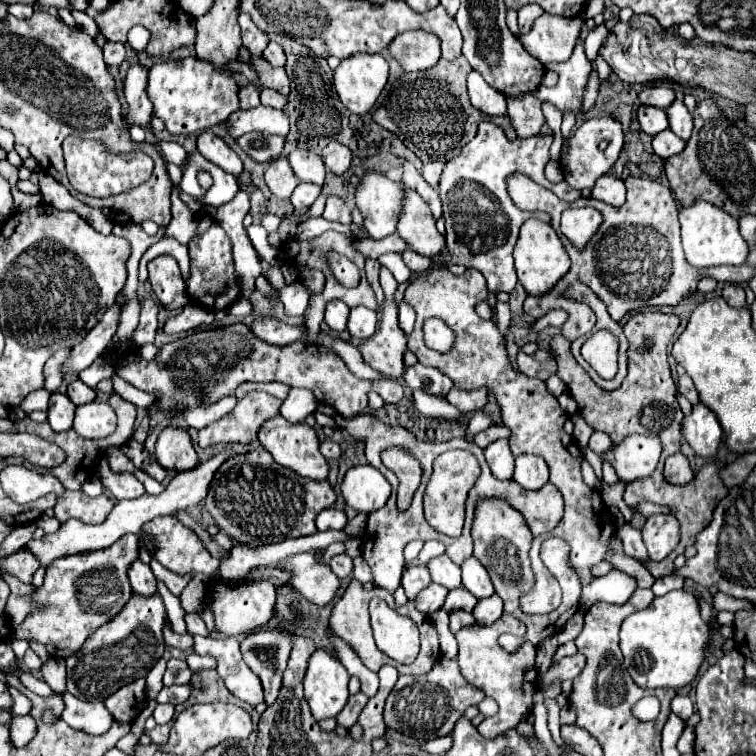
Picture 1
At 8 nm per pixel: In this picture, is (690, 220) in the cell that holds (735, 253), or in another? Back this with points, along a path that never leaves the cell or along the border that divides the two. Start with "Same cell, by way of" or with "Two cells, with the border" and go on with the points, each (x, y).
Same cell, by way of (706, 233), (694, 230)

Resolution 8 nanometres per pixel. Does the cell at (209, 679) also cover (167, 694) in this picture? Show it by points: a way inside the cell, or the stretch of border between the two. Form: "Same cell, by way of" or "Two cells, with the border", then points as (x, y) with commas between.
Two cells, with the border (177, 705), (184, 703), (189, 698), (189, 684)

